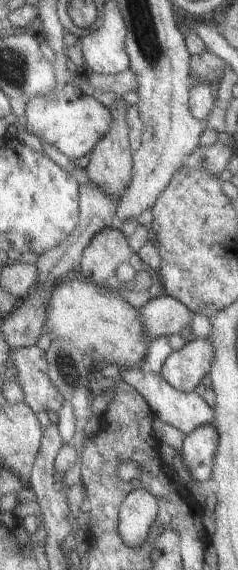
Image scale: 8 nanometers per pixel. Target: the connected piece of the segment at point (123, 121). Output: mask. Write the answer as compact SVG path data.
M125 99L112 105L111 110L114 114L112 128L107 136L90 154L90 165L88 166L88 175L91 182L98 184L104 193L116 196L118 201L127 193L128 186L131 185L134 176L134 150L130 134L132 133L131 125L128 121L129 109L131 106Z

